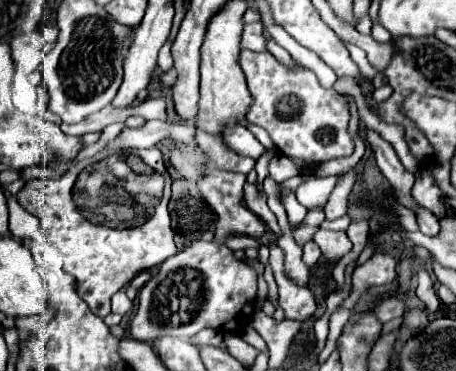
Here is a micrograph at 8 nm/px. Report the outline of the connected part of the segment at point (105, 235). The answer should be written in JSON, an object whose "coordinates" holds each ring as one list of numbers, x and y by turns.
{"coordinates":[[99,154,84,159,73,165,60,179,30,179,20,189,16,199,28,213,40,219,42,231,50,237,50,241,64,255,64,263,66,263,64,271,68,271,78,281,78,295,88,303,92,313,96,313,98,317,106,317,110,313,110,297,116,291,124,289,138,273,154,269,164,259,174,255,176,245,174,245,174,231,170,227,170,213,168,213,170,189,164,191,164,199,156,207,156,213,152,215,152,219,148,219,148,223,136,229,132,227,132,229,120,231,120,229,112,229,104,225,92,225,76,211,72,203,72,185,75,184,83,169,99,160]]}

